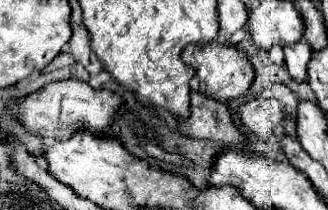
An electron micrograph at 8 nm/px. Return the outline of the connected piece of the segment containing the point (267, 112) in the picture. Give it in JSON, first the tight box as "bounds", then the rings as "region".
{"bounds":[239,98,283,140],"region":[[[257,98],[257,100],[245,102],[239,108],[241,122],[263,140],[271,138],[273,128],[283,120],[281,116],[283,116],[283,108],[281,108],[281,102],[275,98],[269,98],[269,100]]]}

